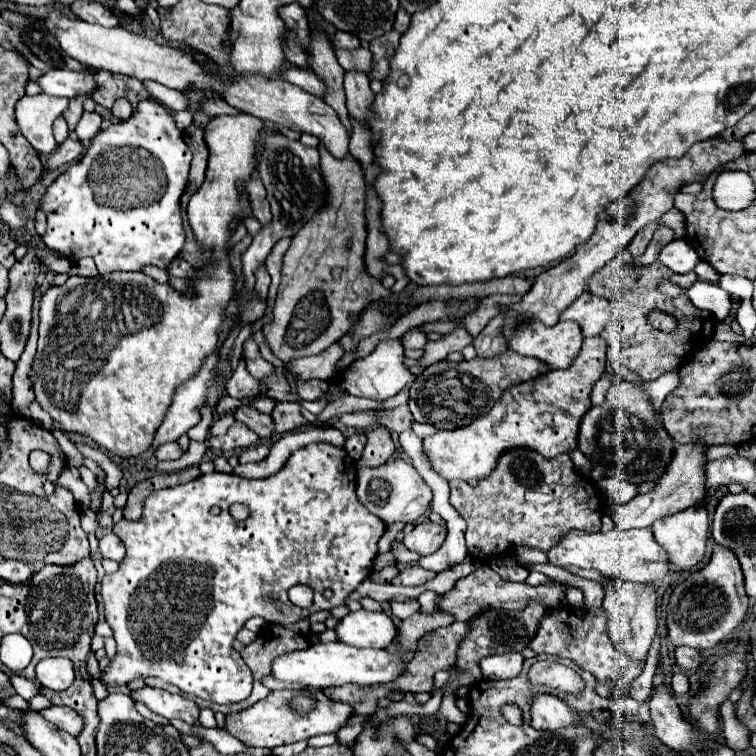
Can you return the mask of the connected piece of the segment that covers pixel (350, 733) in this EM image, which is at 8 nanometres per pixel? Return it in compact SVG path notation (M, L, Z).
M351 724L351 726L345 726L337 732L337 738L339 742L343 742L345 746L349 746L349 742L353 742L359 734L363 732L363 724Z

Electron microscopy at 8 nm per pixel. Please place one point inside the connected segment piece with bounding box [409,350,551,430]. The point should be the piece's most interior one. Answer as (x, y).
(448, 395)

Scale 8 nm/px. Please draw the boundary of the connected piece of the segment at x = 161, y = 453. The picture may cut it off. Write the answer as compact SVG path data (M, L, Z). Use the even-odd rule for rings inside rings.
M177 442L163 444L163 446L159 446L159 448L155 450L155 458L157 458L157 460L177 460L177 458L181 458L181 456L183 456L183 452L181 452L181 448L179 448Z

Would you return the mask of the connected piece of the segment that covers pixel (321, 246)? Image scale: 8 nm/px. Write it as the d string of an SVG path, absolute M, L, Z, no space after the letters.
M323 144L317 146L319 150L319 166L321 166L321 176L327 188L327 202L325 206L311 216L311 220L293 236L289 250L283 256L283 272L281 272L281 284L277 290L277 298L273 304L271 320L263 324L263 336L265 342L269 344L271 352L275 358L279 358L283 364L303 358L303 356L313 356L329 348L331 344L339 342L349 328L353 326L353 318L365 310L367 304L377 302L381 298L391 298L394 294L385 290L377 278L369 278L369 272L363 262L365 254L365 238L367 238L367 220L365 220L365 170L361 164L347 154L345 158L335 158L327 152Z

